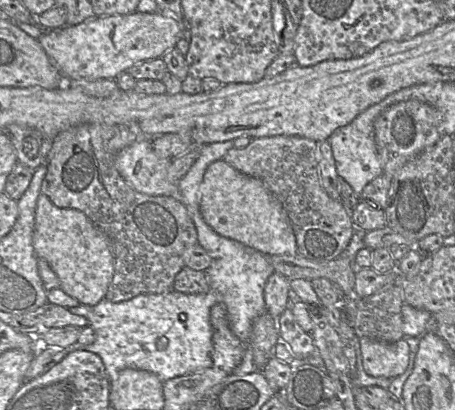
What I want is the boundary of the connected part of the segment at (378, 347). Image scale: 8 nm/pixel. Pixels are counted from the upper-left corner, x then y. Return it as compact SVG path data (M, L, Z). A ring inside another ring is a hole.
M367 337L359 339L365 372L373 377L396 378L408 367L410 347L405 339L380 342Z

